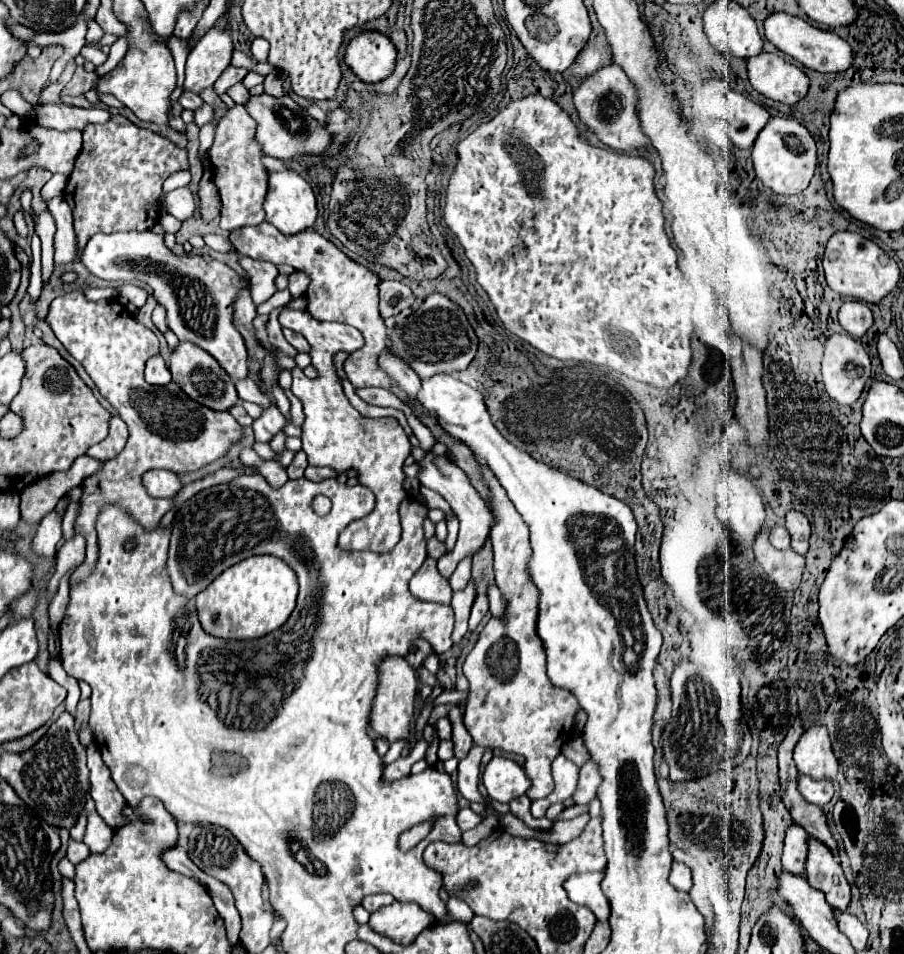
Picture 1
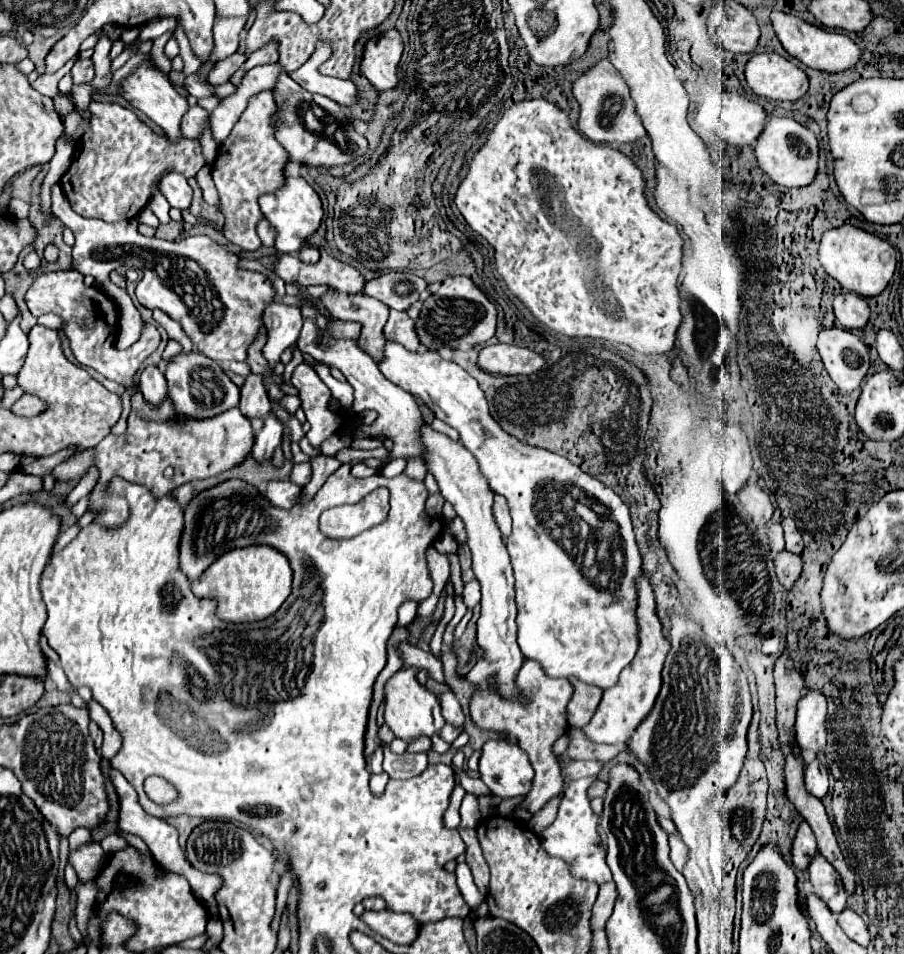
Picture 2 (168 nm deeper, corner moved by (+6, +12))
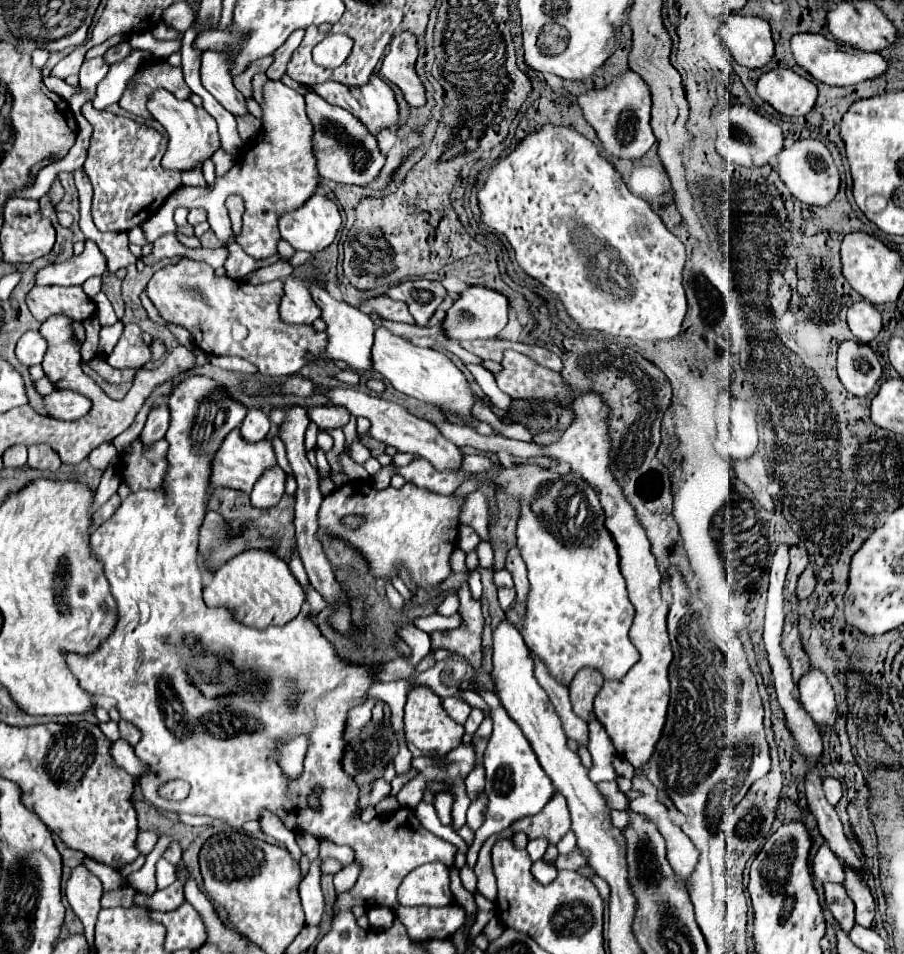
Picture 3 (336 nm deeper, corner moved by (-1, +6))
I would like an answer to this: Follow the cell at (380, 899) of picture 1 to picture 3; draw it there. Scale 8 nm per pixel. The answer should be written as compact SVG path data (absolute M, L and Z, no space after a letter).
M376 905L368 909L368 919L374 929L390 929L394 923L394 913L388 907Z

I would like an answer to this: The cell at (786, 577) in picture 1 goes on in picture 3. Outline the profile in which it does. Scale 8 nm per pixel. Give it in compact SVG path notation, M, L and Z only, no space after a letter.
M806 567L802 571L802 575L798 577L798 585L796 585L798 599L806 599L814 591L814 585L816 585L816 579L814 579L814 573L812 573L812 567Z

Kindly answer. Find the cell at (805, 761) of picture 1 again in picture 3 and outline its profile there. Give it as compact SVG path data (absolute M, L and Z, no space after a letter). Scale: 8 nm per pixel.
M810 669L798 683L800 689L800 703L806 709L806 713L814 719L818 729L832 729L836 723L836 703L834 703L834 691L828 683L828 679L818 671Z

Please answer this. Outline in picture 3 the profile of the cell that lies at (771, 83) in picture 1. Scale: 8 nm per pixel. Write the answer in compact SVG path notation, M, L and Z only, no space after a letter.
M776 67L762 73L756 89L760 99L788 117L806 115L814 107L818 95L814 81L794 73L788 67Z

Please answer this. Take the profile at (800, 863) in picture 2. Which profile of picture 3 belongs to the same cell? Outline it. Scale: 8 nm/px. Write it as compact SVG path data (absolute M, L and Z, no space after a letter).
M822 843L814 855L812 871L818 881L830 881L830 883L842 883L844 881L844 869L838 861L838 857L830 851L828 843Z

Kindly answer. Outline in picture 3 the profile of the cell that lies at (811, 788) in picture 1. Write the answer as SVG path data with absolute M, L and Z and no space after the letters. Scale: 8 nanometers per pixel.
M824 777L822 785L824 785L824 795L826 795L828 803L836 805L840 801L840 797L842 797L842 785L840 785L840 781L834 779L834 777Z

